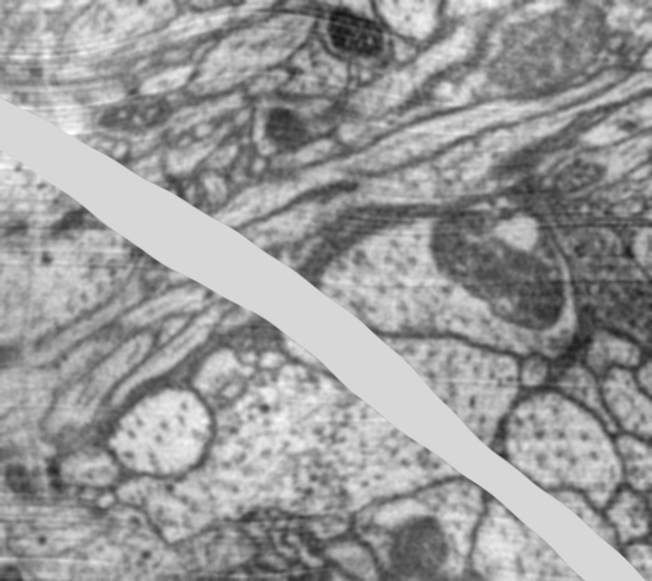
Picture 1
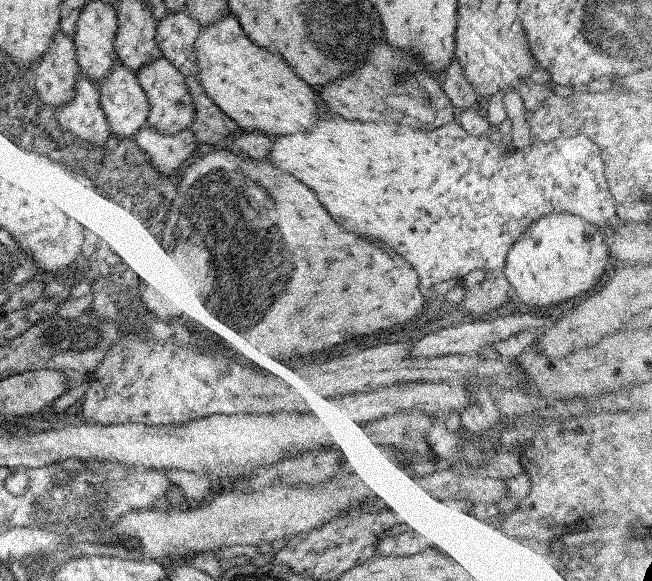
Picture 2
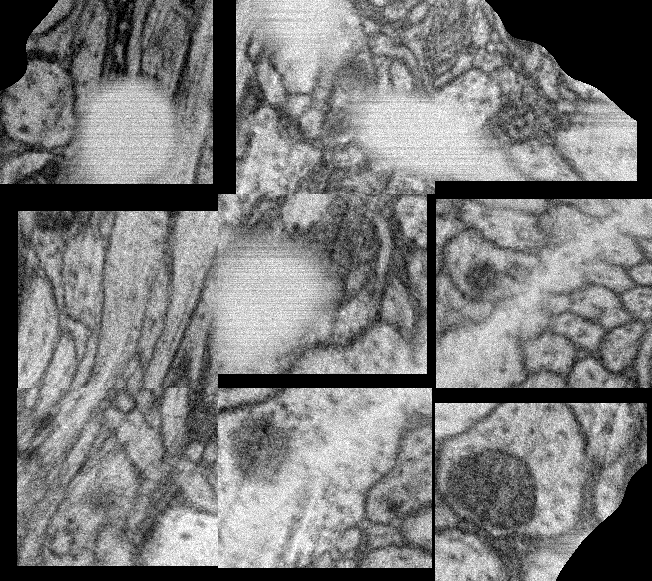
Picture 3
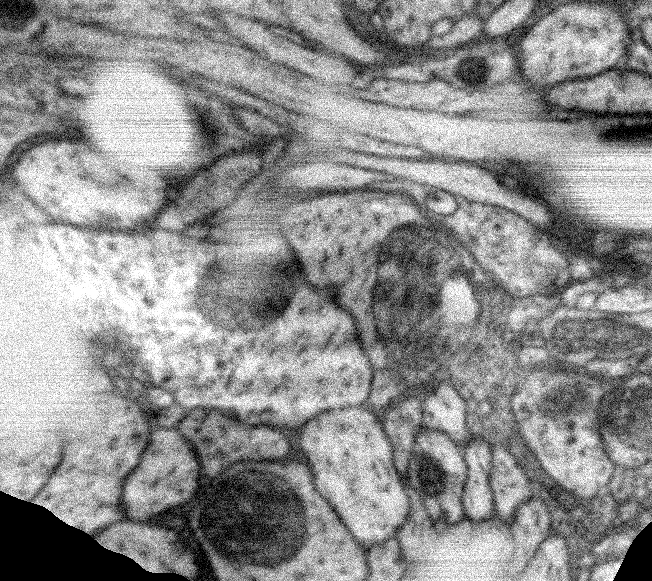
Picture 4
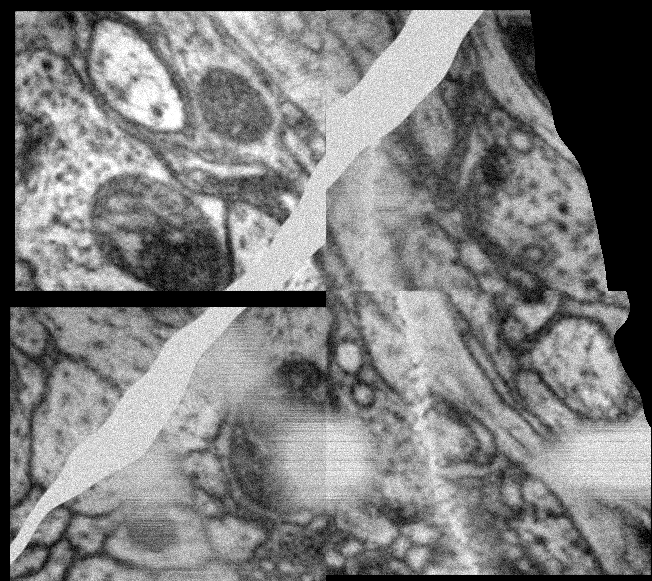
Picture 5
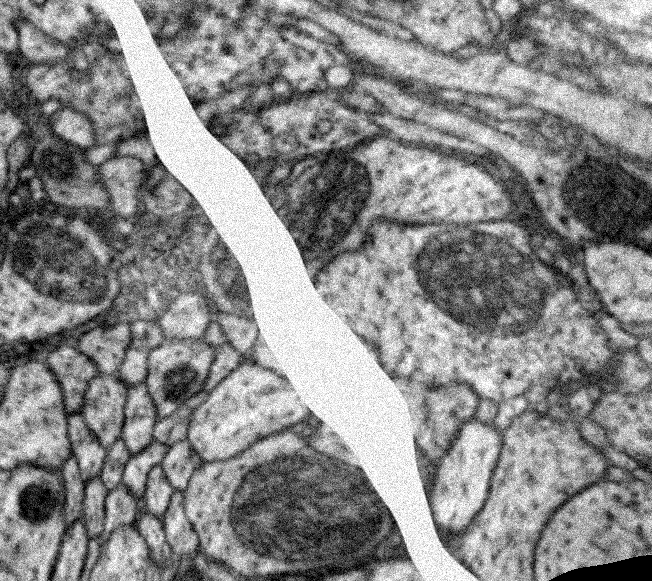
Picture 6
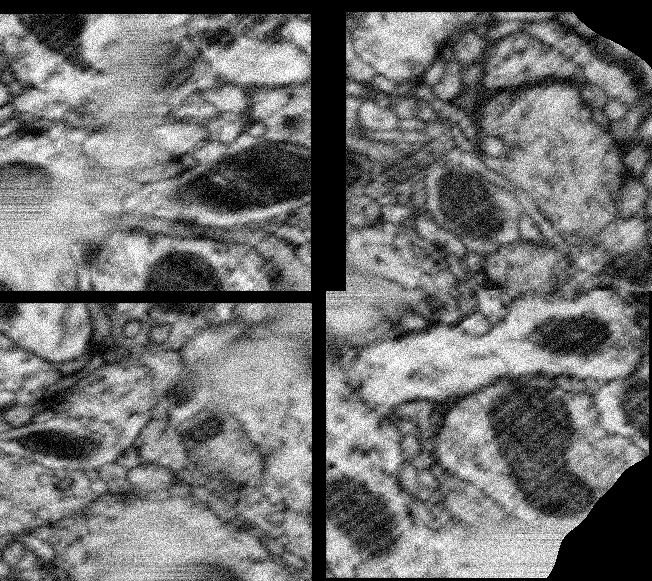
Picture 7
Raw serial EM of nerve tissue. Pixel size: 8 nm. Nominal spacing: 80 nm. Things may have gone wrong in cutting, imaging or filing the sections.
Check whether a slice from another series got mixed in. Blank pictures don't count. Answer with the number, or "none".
7

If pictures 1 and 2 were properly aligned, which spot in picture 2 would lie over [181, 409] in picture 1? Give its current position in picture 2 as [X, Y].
[523, 268]

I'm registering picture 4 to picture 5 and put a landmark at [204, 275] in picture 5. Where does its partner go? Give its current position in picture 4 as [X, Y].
[293, 278]

